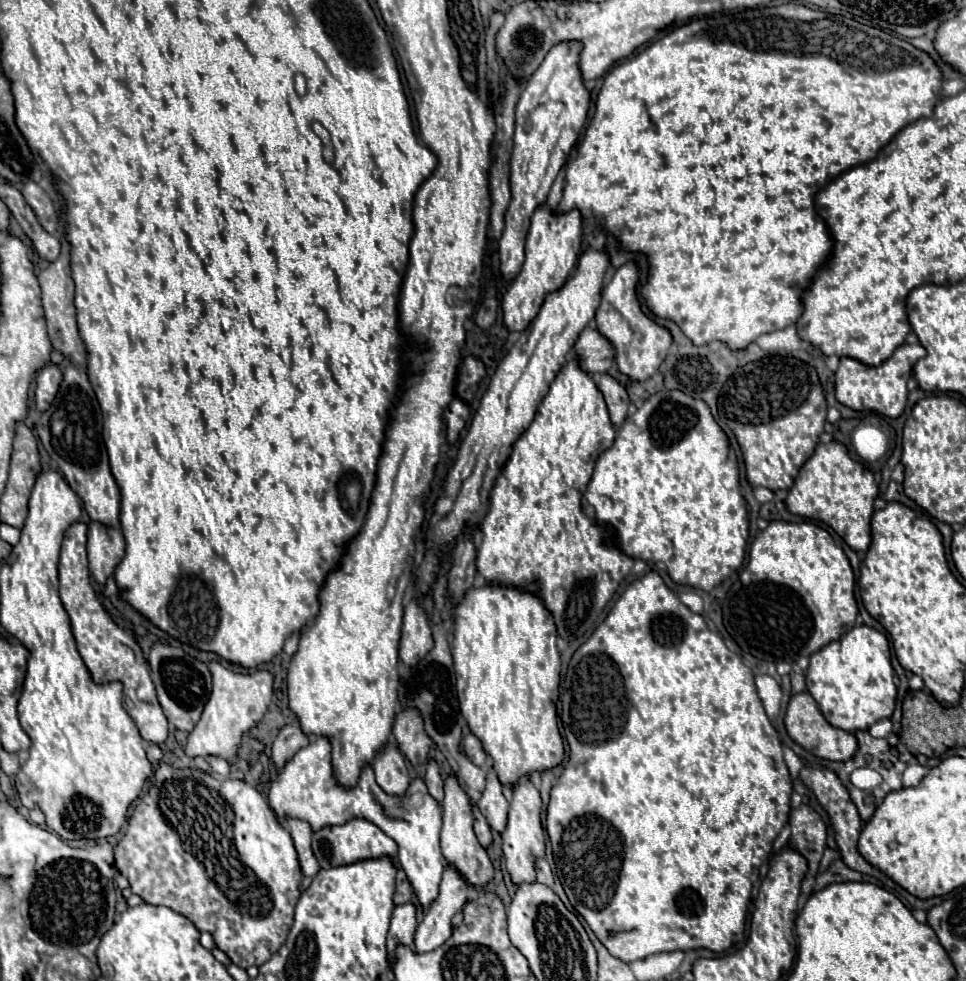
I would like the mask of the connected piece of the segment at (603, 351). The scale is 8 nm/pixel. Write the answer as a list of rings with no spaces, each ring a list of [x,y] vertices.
[[[596,328],[582,330],[576,342],[576,354],[582,370],[586,372],[604,374],[614,364],[614,346],[610,346],[610,340],[602,338]]]

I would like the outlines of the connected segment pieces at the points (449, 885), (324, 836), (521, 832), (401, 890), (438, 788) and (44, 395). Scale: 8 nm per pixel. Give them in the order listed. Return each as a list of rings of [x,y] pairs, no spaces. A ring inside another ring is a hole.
[[[446,864],[438,898],[428,908],[424,920],[418,924],[416,936],[414,936],[414,950],[416,952],[430,952],[438,946],[442,946],[452,936],[452,916],[462,910],[466,898],[468,898],[470,886],[462,878],[462,874]]]
[[[352,818],[342,826],[330,826],[330,828],[322,828],[318,832],[314,832],[312,834],[312,850],[320,862],[320,868],[352,864],[352,862],[366,860],[366,858],[378,858],[382,854],[388,854],[394,860],[394,864],[398,866],[396,842],[390,836],[386,836],[376,824],[372,824],[364,818]]]
[[[520,776],[518,782],[514,782],[514,786],[512,786],[508,824],[502,832],[502,850],[504,850],[504,858],[506,858],[506,868],[516,884],[536,880],[534,860],[538,856],[544,856],[544,830],[540,824],[540,794],[534,788],[530,776]]]
[[[398,870],[396,874],[396,894],[394,894],[394,904],[404,904],[412,900],[412,884],[408,882],[404,870]]]
[[[430,758],[430,760],[426,762],[426,774],[424,774],[424,780],[426,780],[428,792],[430,792],[438,802],[442,802],[442,798],[444,798],[444,790],[442,790],[444,780],[440,778],[440,768],[438,768],[438,762],[436,762],[434,758]]]
[[[46,364],[36,378],[36,406],[38,410],[46,410],[54,400],[62,382],[62,370],[56,364]]]

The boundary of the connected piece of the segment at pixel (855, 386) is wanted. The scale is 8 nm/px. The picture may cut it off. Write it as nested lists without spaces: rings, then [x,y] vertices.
[[[902,344],[894,350],[894,354],[884,360],[880,366],[866,366],[856,358],[840,358],[840,366],[836,370],[836,398],[844,406],[852,410],[874,410],[888,418],[898,418],[908,402],[908,378],[912,376],[912,368],[916,360],[924,358],[926,350],[920,344]]]

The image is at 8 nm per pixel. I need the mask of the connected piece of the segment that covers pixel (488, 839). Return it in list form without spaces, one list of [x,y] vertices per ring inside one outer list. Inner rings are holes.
[[[474,810],[474,818],[476,818],[476,820],[474,820],[474,832],[476,832],[480,844],[482,844],[484,848],[488,848],[488,846],[492,844],[492,830],[490,830],[486,818],[484,818],[478,810]]]

